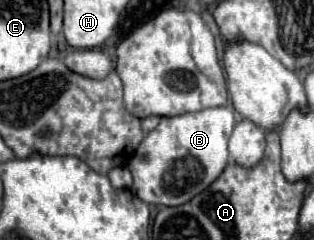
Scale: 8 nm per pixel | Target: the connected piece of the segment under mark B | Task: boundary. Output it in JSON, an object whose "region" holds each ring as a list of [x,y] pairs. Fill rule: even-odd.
{"region":[[[229,106],[205,108],[201,112],[161,118],[159,126],[137,146],[129,170],[133,174],[133,194],[155,206],[181,206],[201,194],[223,172],[229,152],[227,140],[235,126]]]}

